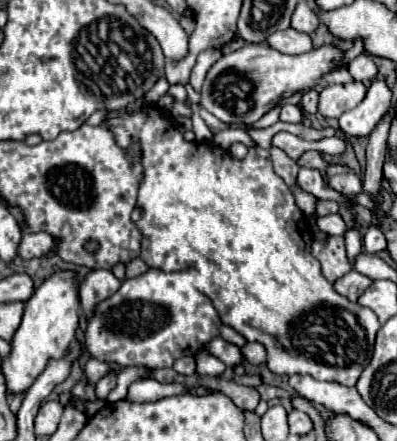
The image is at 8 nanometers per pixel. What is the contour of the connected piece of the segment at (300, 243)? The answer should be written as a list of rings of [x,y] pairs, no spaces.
[[[134,101],[128,107],[116,109],[116,111],[108,111],[104,123],[106,127],[110,127],[110,131],[116,137],[118,147],[122,149],[130,149],[134,143],[140,145],[140,165],[144,169],[142,179],[140,179],[140,191],[138,191],[138,209],[132,215],[132,221],[136,223],[136,227],[142,233],[142,253],[140,259],[154,269],[162,269],[162,271],[182,271],[186,267],[194,267],[200,275],[204,275],[208,279],[208,287],[206,287],[206,295],[210,297],[212,305],[216,307],[216,311],[220,313],[220,319],[234,327],[238,333],[242,333],[248,341],[258,341],[266,347],[268,351],[268,369],[280,375],[312,375],[318,381],[338,381],[342,385],[356,385],[360,373],[364,371],[366,363],[372,359],[372,349],[374,349],[374,337],[380,329],[380,321],[378,317],[368,309],[362,307],[358,303],[348,301],[346,297],[338,295],[334,291],[334,285],[328,283],[324,279],[324,275],[320,273],[320,263],[312,257],[310,253],[310,245],[312,245],[312,235],[310,229],[306,225],[306,219],[302,215],[302,211],[296,207],[292,191],[288,189],[288,185],[274,173],[272,169],[272,161],[270,161],[270,153],[260,149],[260,147],[252,147],[248,151],[248,155],[244,159],[234,159],[228,151],[220,149],[218,145],[214,147],[212,143],[196,143],[196,141],[186,141],[178,123],[172,119],[172,115],[164,115],[160,109],[156,107],[148,107],[146,101]]]

